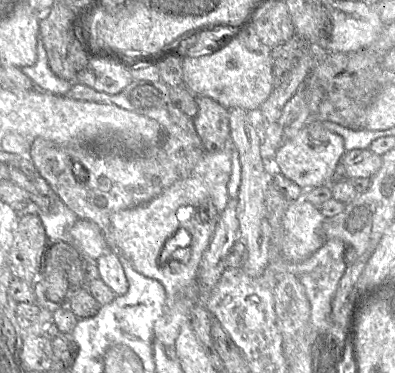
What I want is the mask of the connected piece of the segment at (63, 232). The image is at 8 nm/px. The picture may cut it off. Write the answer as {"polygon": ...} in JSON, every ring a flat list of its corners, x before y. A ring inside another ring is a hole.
{"polygon":[[61,199,51,200,56,206,55,213,44,213,32,201,30,201,25,208,16,212,18,215,33,214,38,216,44,226,48,242,53,240,72,242,70,229,78,220,78,217]]}

